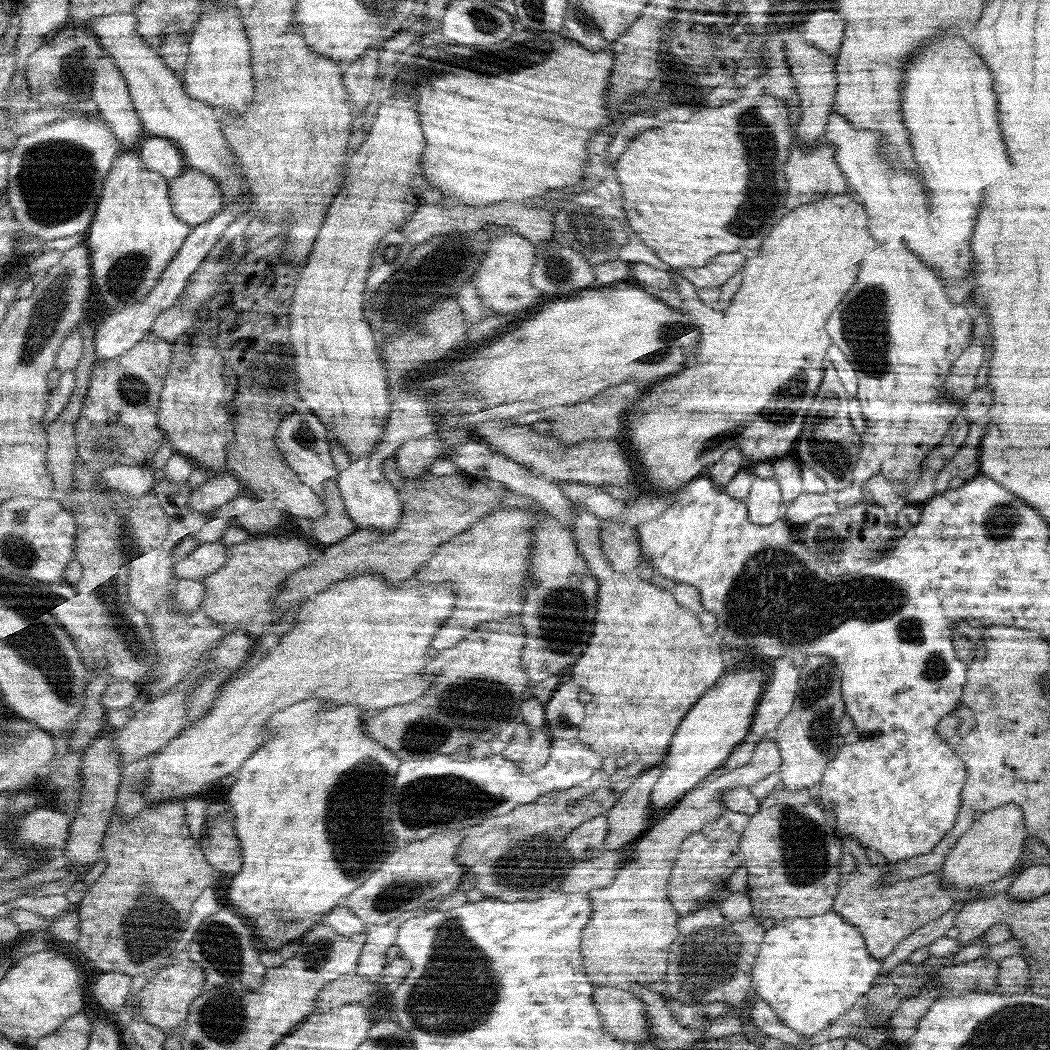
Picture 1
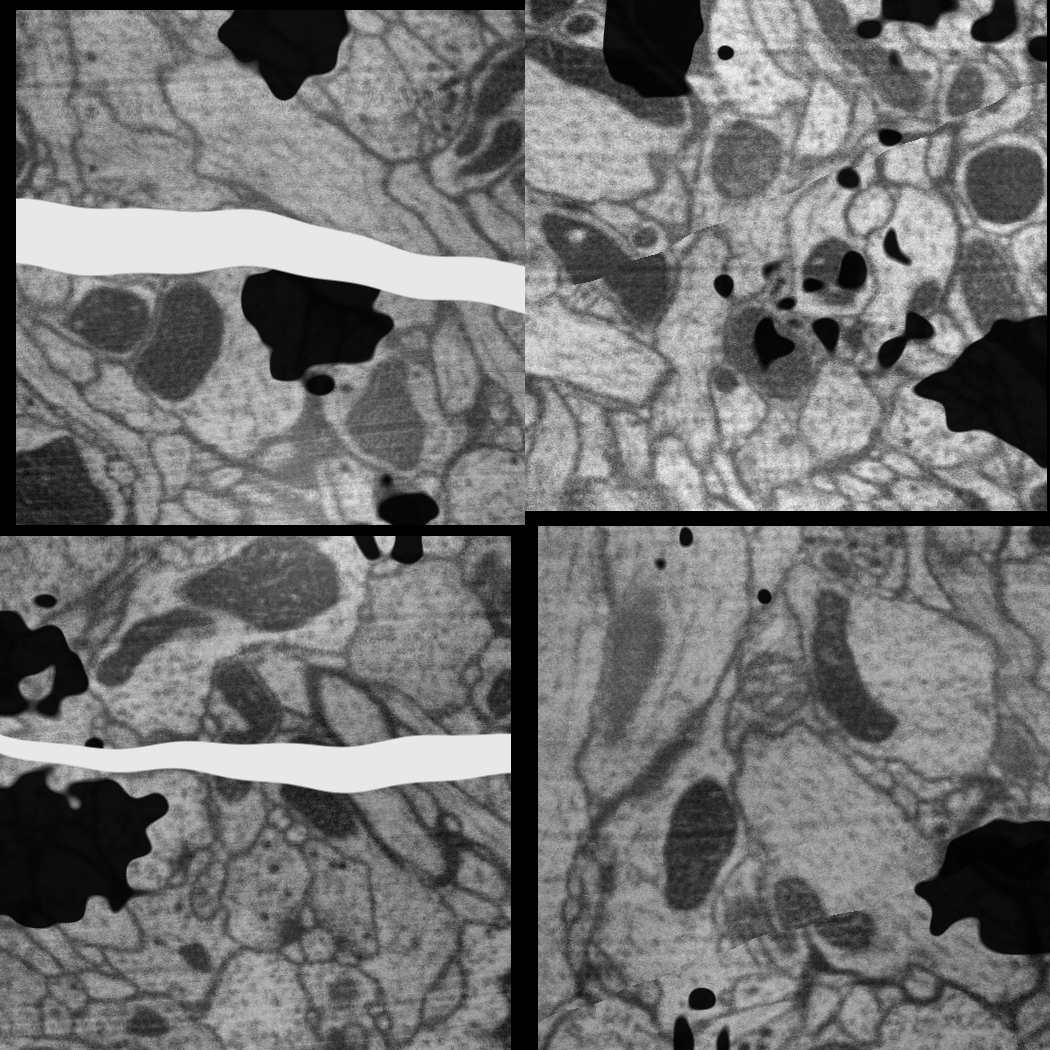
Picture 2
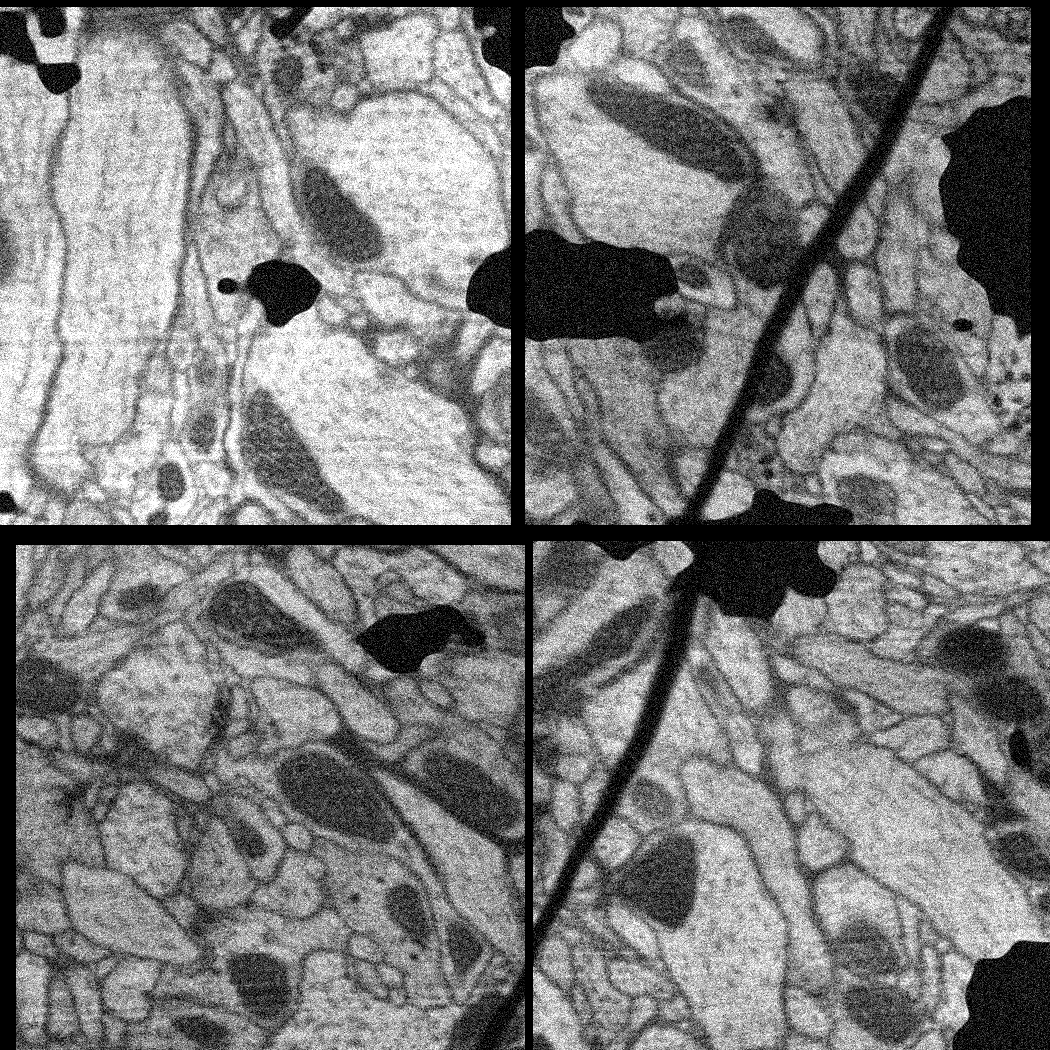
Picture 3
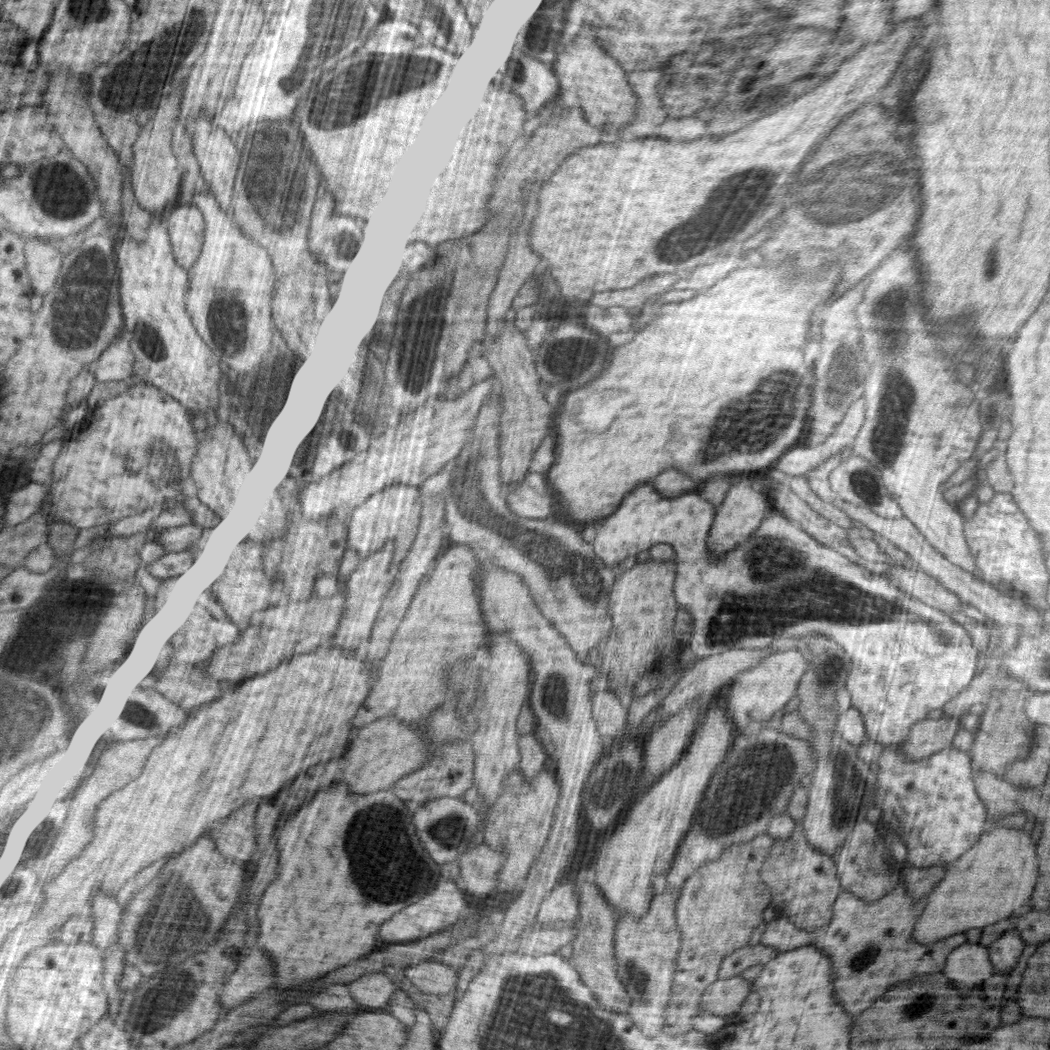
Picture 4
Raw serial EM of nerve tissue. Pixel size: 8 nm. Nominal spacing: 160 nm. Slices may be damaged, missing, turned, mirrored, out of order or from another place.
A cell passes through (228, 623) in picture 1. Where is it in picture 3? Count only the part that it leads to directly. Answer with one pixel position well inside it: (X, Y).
(856, 601)

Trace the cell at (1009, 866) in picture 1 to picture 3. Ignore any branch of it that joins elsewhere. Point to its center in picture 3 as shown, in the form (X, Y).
(109, 908)

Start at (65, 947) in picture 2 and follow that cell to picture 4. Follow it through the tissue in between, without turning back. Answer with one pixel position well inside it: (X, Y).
(1004, 953)

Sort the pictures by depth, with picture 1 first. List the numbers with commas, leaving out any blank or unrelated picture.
1, 2, 4, 3

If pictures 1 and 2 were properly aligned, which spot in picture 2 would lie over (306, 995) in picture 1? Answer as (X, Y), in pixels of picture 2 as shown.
(205, 493)

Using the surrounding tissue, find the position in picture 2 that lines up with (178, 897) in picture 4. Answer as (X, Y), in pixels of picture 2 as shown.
(386, 397)

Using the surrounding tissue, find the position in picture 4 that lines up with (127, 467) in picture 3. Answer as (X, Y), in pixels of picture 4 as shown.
(914, 459)

